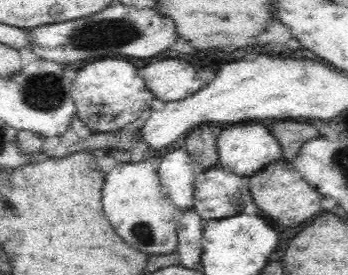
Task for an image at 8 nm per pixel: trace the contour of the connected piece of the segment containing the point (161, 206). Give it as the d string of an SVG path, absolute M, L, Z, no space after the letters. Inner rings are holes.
M156 158L143 159L139 162L116 163L104 177L102 187L102 208L103 215L115 229L115 233L119 237L123 237L123 241L127 245L143 252L144 254L167 255L175 251L178 243L177 239L177 223L173 220L173 211L175 206L171 200L162 192L160 179L158 176L158 168Z

